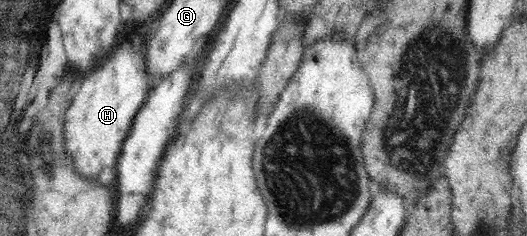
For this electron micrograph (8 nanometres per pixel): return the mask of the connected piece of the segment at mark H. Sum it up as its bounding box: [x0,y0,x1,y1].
[63,41,148,182]

